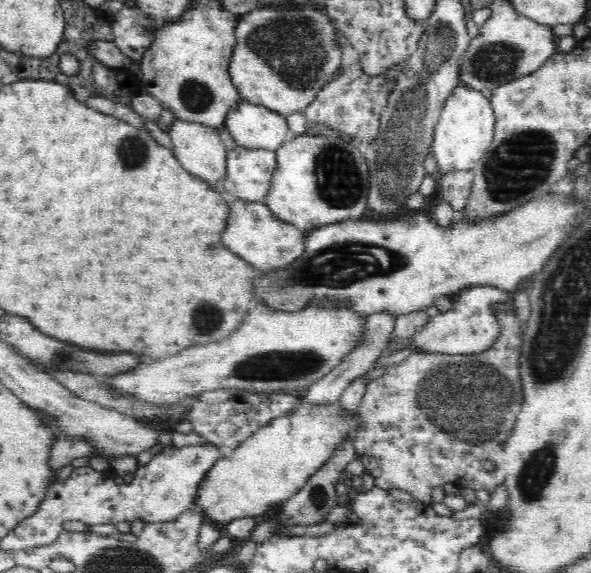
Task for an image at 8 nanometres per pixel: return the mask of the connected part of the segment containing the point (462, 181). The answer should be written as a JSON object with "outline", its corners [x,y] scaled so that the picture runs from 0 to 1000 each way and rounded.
{"outline":[[[760,298],[738,307],[741,319],[739,340],[746,351],[756,351],[770,368],[778,368],[795,340],[795,325],[800,321],[800,300]]]}

